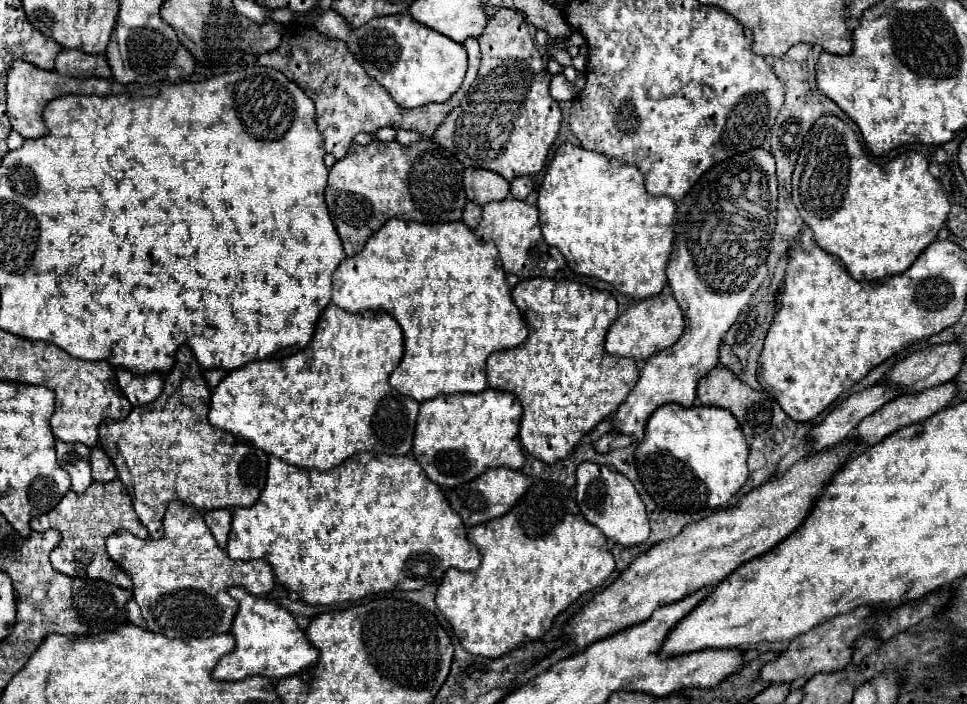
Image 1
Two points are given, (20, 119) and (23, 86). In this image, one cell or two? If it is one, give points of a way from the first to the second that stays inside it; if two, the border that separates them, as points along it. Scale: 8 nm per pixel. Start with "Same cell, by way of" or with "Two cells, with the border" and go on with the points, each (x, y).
Same cell, by way of (18, 114)

